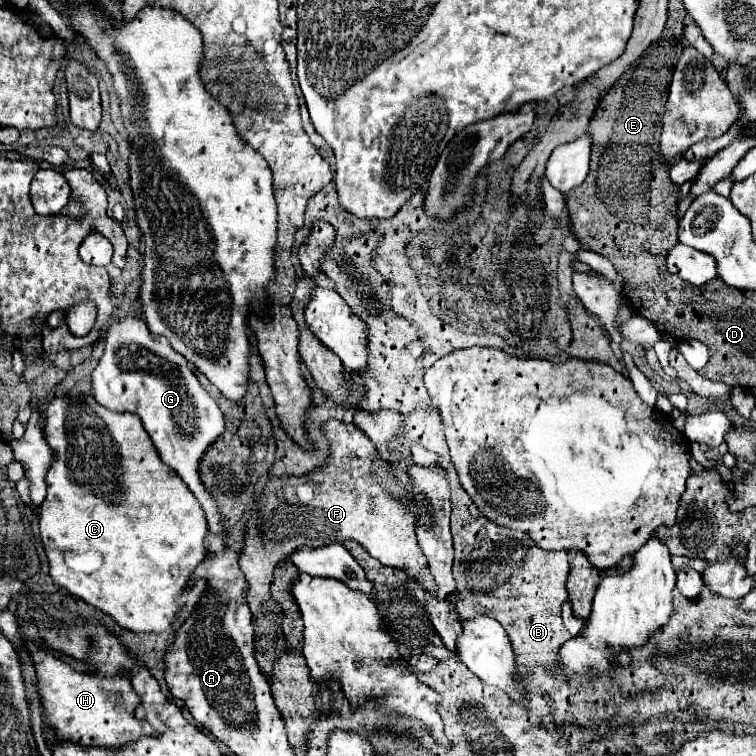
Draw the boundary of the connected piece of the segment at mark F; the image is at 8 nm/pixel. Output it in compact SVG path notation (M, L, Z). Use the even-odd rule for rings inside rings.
M327 420L323 432L331 444L331 462L307 476L269 480L257 512L247 526L245 550L239 566L249 582L249 606L255 624L255 658L261 672L271 678L277 656L287 650L283 632L281 606L271 596L271 582L275 566L289 556L297 546L325 546L331 542L355 540L383 566L407 572L427 594L437 594L437 584L427 568L421 546L417 544L417 524L431 524L427 498L415 492L411 476L399 464L383 460L367 438L367 434L353 422Z

